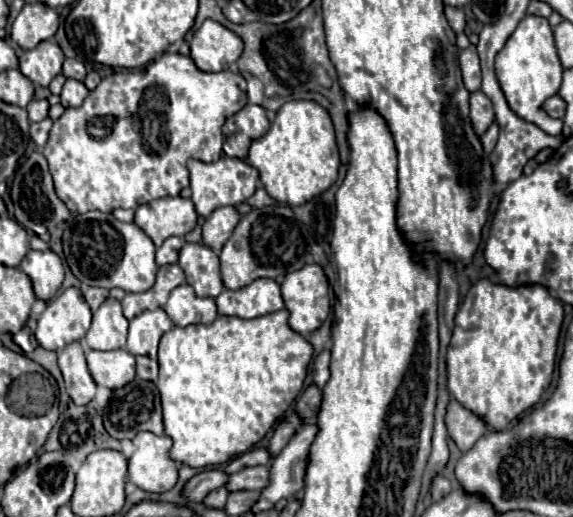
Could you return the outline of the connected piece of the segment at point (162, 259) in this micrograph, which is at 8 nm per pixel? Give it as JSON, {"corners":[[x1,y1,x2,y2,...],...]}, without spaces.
{"corners":[[168,237,162,247,156,251,156,263,158,265,170,265,178,261,178,251,184,245,182,237]]}

